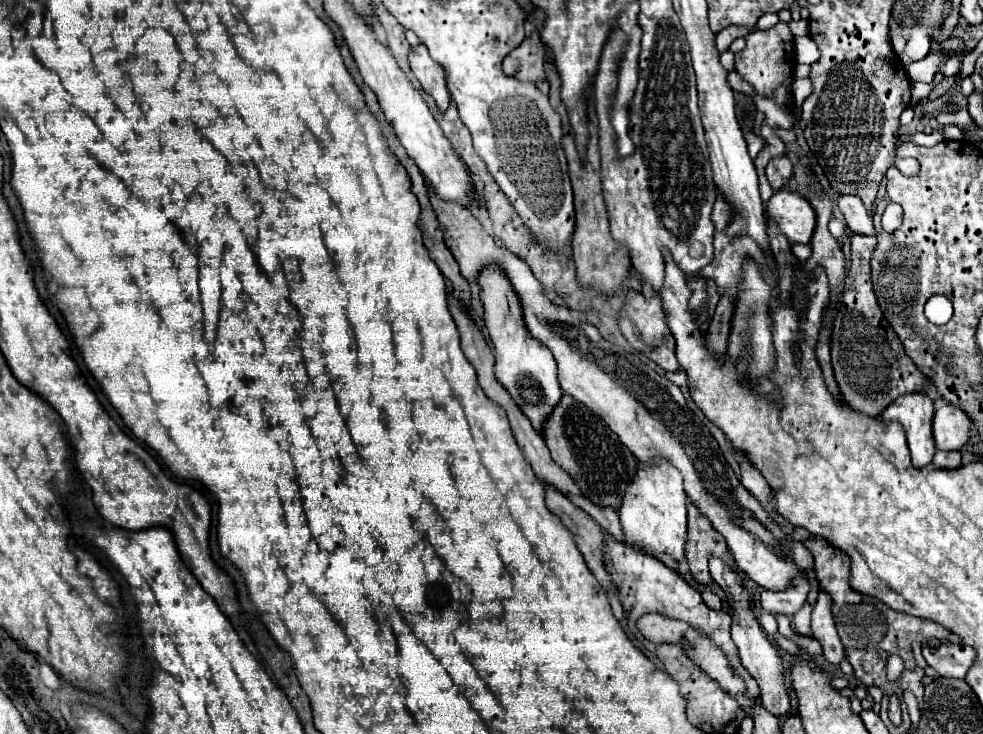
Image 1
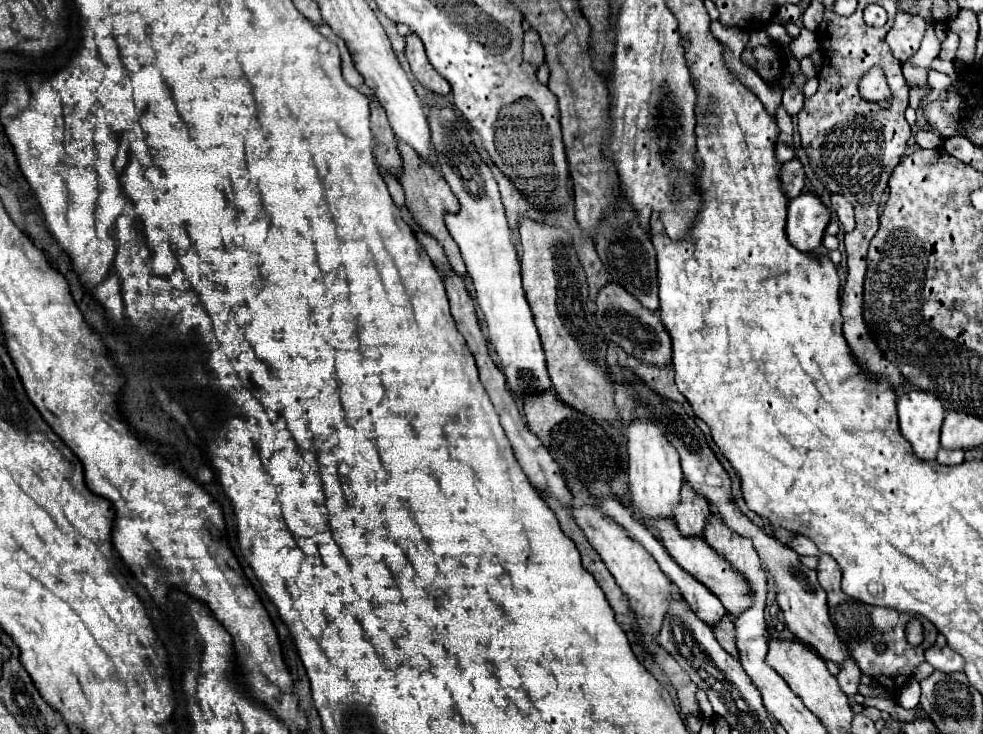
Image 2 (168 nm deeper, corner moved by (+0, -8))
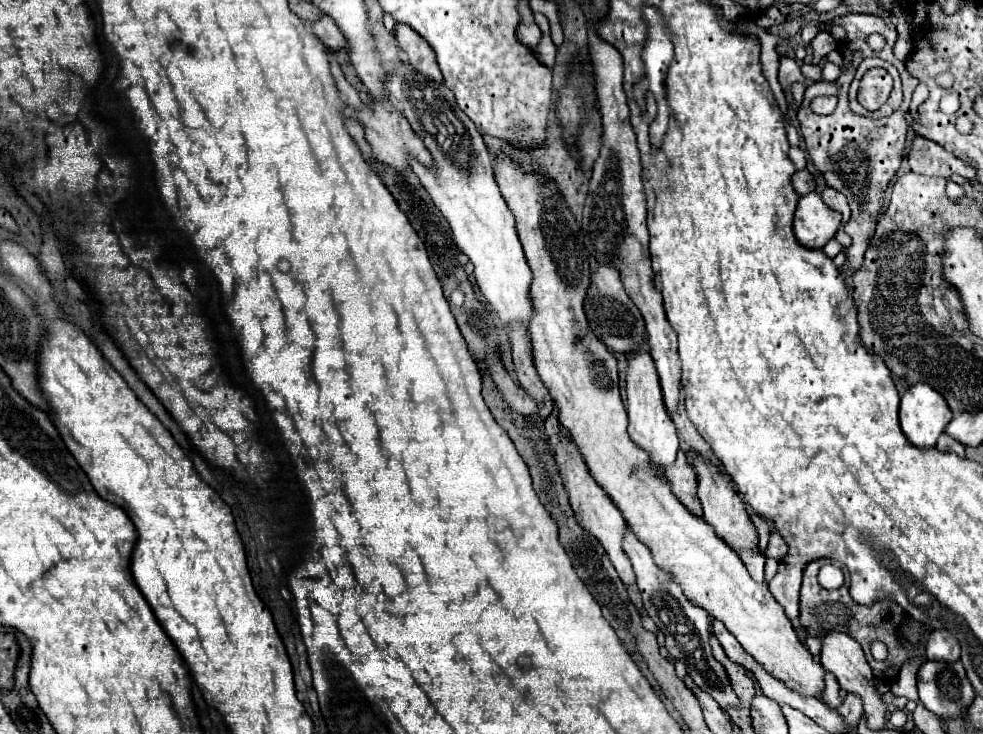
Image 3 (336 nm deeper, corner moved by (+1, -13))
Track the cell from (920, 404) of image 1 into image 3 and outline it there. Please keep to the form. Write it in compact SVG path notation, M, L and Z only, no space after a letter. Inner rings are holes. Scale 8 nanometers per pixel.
M916 383L912 385L906 395L900 399L900 427L906 435L906 439L920 449L934 449L936 447L936 439L940 437L940 433L944 431L944 427L950 423L952 413L948 409L948 405L944 403L944 397L938 391L932 391L932 387L924 385L924 383Z

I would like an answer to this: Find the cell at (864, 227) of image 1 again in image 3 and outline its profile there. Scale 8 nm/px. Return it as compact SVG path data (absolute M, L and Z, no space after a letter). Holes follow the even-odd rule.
M826 187L824 193L822 193L822 201L824 201L830 209L842 213L842 225L848 223L848 219L850 219L850 207L848 207L848 201L846 201L844 195L840 195L836 189Z

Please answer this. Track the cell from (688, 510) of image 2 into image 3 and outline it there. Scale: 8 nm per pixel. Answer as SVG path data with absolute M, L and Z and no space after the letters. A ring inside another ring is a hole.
M680 449L680 455L676 457L676 463L672 465L672 471L668 471L668 481L672 487L672 493L676 499L692 513L702 517L702 505L696 495L696 471L694 467L688 467L688 461L684 461L684 451Z

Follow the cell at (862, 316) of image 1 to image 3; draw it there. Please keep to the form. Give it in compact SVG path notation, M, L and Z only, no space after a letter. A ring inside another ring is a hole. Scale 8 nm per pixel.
M840 15L834 17L832 21L828 21L828 25L838 25L846 31L846 39L838 43L838 51L842 55L844 61L844 69L840 73L840 77L836 81L816 81L812 85L808 85L806 93L804 93L804 103L798 111L798 121L800 121L800 131L804 135L804 143L806 143L806 151L814 163L814 167L824 175L828 187L840 191L842 195L846 195L850 209L852 209L852 217L848 221L848 225L844 227L844 231L852 237L852 245L846 251L848 263L852 271L858 271L864 263L864 251L870 245L870 239L874 237L876 231L876 221L878 221L878 213L884 205L884 191L888 187L888 183L896 177L900 163L904 159L904 147L906 147L906 133L908 133L908 121L906 121L906 111L910 107L912 101L912 93L918 85L918 79L914 79L912 75L908 75L906 65L902 61L898 61L894 57L894 43L898 39L896 29L888 27L884 23L882 17L878 15ZM870 31L880 31L886 37L886 47L876 53L866 45L866 37ZM866 57L880 57L888 63L892 63L902 77L902 89L904 89L904 103L900 105L900 109L884 119L866 119L862 115L856 115L850 111L848 107L848 87L850 81L854 79L854 73L858 69L858 65L862 63L862 59ZM820 95L836 95L838 97L838 105L834 109L834 113L830 115L818 115L810 109L812 99L820 97Z

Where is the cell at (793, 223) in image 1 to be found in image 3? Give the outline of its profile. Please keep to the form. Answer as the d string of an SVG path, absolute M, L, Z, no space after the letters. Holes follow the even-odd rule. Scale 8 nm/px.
M818 193L800 197L794 213L794 235L808 249L822 249L838 231L840 213L826 207Z

